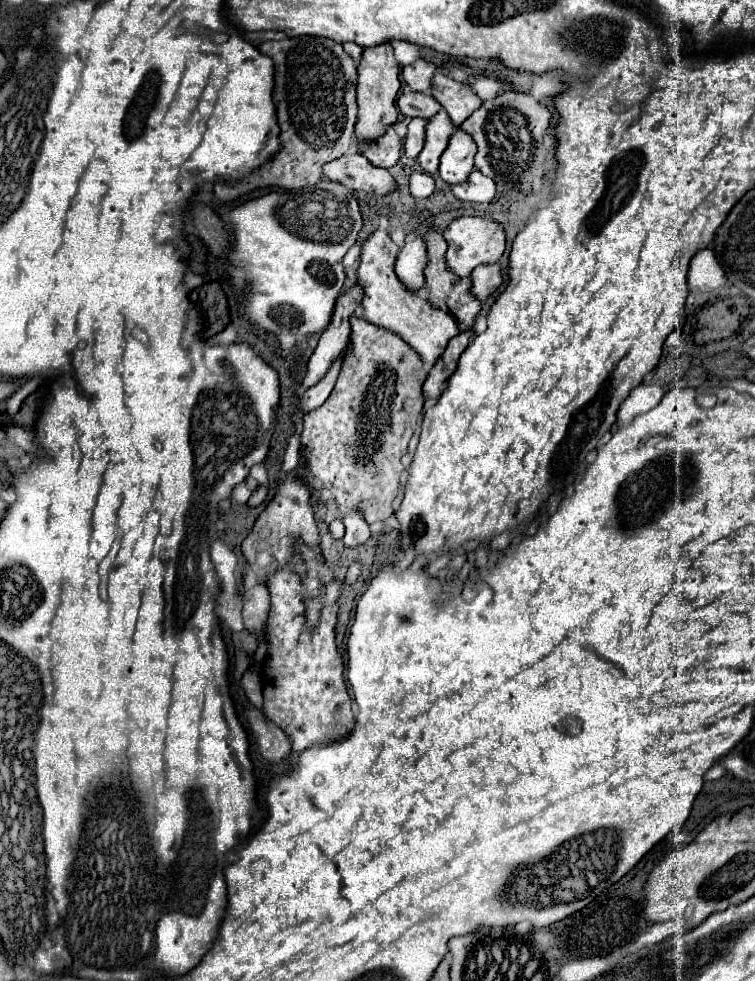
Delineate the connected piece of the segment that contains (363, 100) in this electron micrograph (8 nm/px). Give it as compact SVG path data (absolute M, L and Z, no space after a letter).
M379 44L375 48L365 48L363 60L359 64L359 84L357 84L357 124L355 124L355 138L359 144L373 144L379 136L385 134L389 124L397 120L395 96L401 88L399 82L399 64L393 56L391 44Z

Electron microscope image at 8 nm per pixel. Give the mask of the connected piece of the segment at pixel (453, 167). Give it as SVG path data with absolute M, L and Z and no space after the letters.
M455 128L455 132L449 138L449 146L441 156L441 166L439 166L439 176L447 184L461 184L467 180L467 176L473 170L473 158L477 154L477 146L473 138L461 130Z

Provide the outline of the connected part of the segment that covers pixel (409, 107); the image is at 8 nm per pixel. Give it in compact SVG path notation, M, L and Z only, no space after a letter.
M403 92L397 100L397 106L405 116L419 116L425 120L429 120L431 116L435 116L435 112L441 110L441 104L437 104L433 96L419 92Z

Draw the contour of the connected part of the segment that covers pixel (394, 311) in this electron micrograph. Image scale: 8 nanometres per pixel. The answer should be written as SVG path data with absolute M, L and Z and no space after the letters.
M379 228L363 244L361 266L357 270L357 282L365 290L365 296L361 302L365 310L365 320L389 332L395 332L399 338L403 338L423 358L423 364L429 370L447 348L447 342L453 336L457 336L457 324L455 320L451 320L451 316L447 316L447 312L439 312L437 308L431 308L431 304L427 304L425 298L413 292L407 292L399 284L399 278L393 272L397 252L399 252L399 246L391 240L391 236L383 228Z

